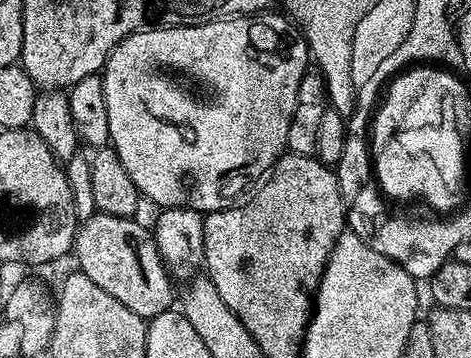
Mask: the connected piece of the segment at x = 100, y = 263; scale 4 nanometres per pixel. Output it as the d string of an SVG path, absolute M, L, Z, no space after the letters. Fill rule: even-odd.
M96 213L79 223L74 243L74 255L79 273L90 276L102 292L110 292L118 304L126 304L130 312L151 320L162 312L173 309L172 282L168 279L169 267L165 266L156 247L153 231L135 217L123 218Z

